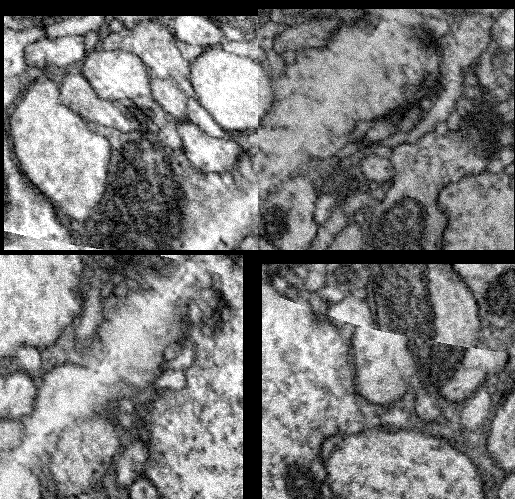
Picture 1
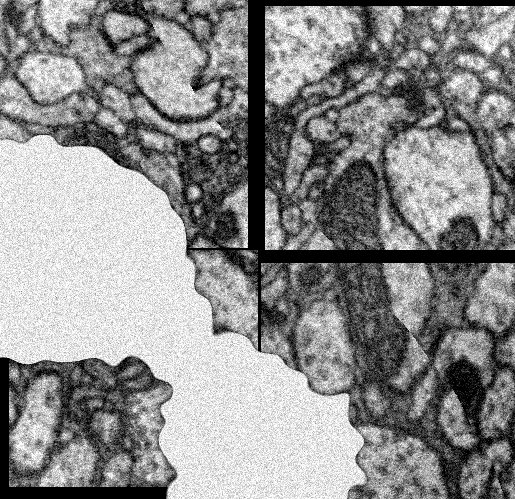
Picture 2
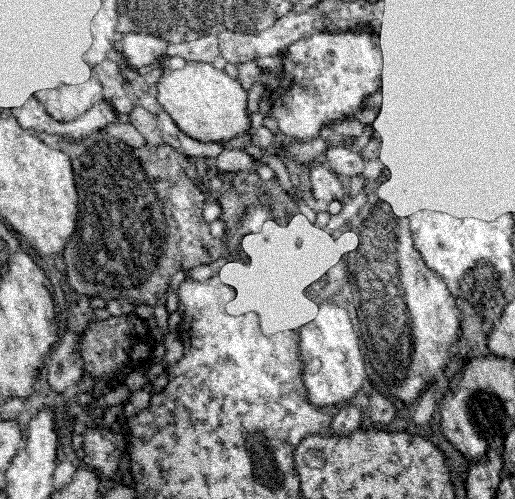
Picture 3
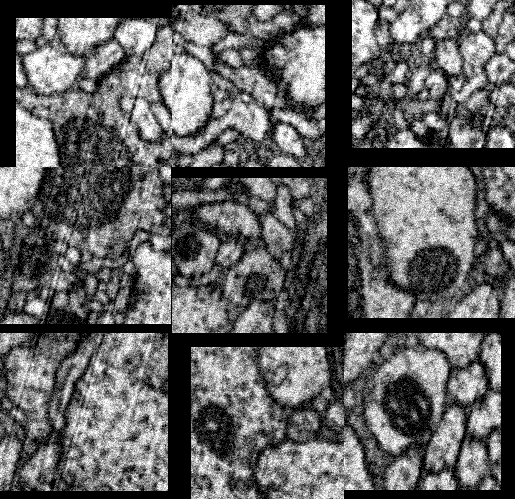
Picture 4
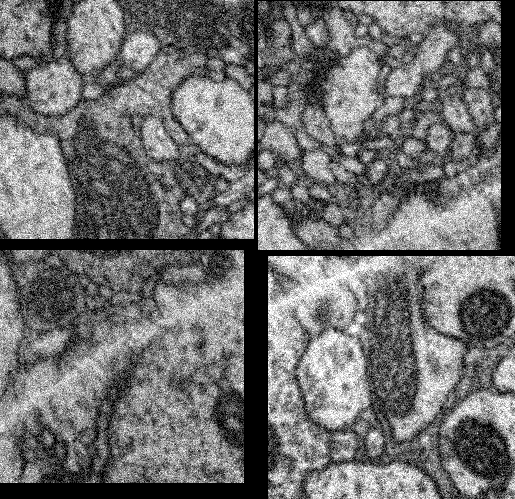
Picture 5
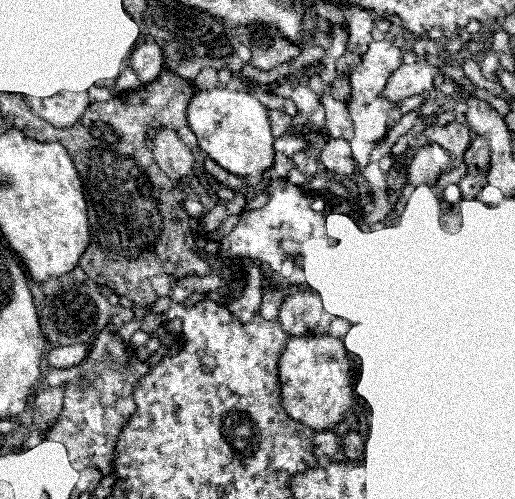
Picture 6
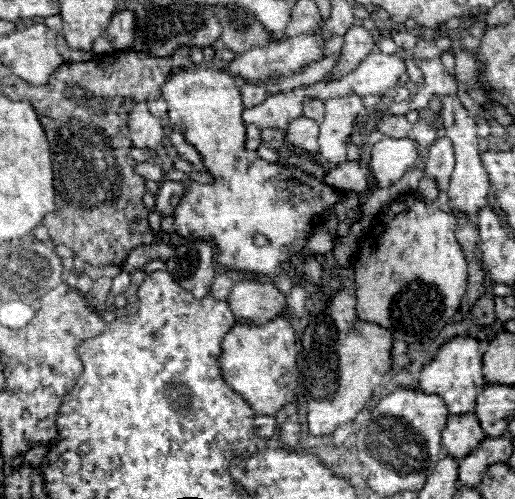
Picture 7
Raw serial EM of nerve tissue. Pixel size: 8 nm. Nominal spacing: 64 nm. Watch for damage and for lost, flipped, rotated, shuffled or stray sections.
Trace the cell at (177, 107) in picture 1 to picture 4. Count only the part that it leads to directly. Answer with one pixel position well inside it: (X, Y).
(142, 119)

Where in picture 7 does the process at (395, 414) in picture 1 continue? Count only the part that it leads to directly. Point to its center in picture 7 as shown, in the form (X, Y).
(265, 425)

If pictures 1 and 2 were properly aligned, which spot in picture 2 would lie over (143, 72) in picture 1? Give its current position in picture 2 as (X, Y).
(79, 70)

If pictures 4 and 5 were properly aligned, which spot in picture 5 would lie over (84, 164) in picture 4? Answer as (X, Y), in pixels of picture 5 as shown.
(94, 178)

